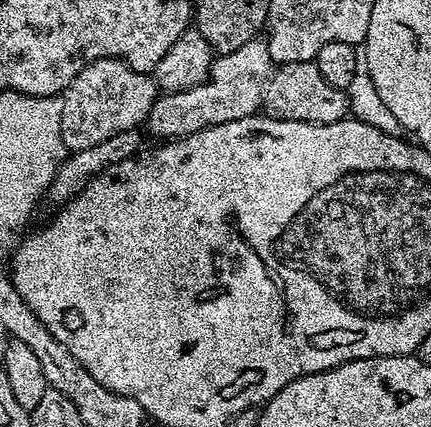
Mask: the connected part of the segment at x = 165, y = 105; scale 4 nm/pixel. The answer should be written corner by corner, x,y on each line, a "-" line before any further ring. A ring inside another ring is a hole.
256,39
237,47
237,51
216,56
211,62
211,76
197,87
163,93
152,105
145,122
148,134
159,139
188,137
211,125
233,123
233,119
254,117
263,104
263,92
271,79
273,62
266,40
-
148,129
148,130
147,130

